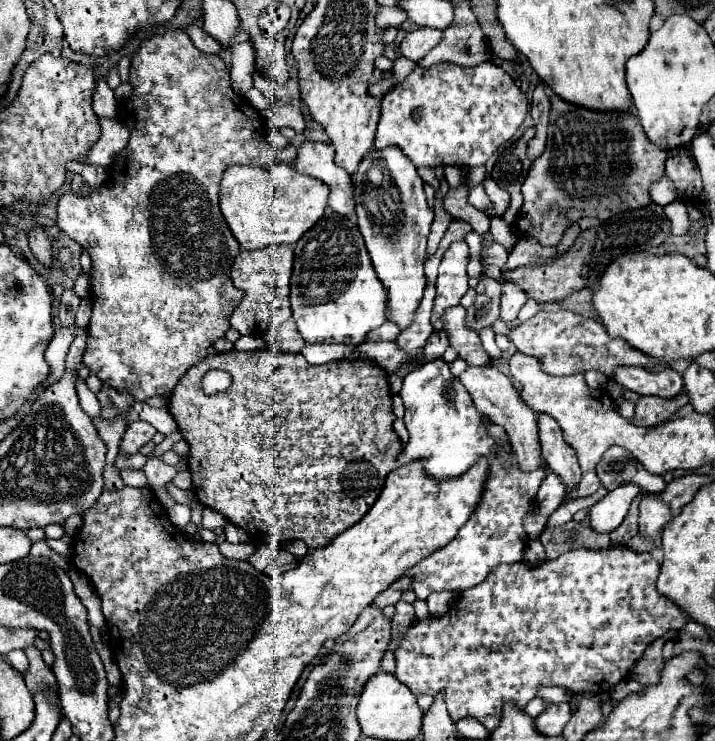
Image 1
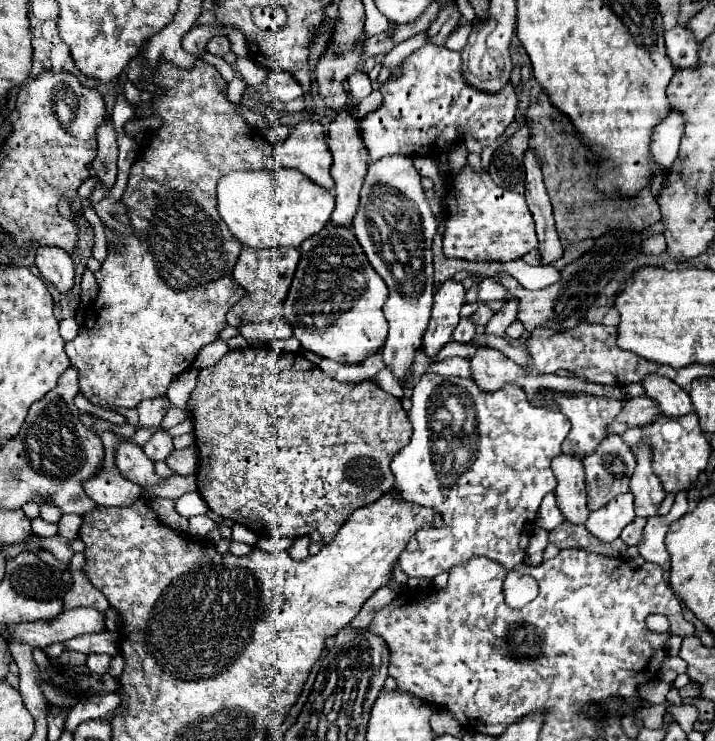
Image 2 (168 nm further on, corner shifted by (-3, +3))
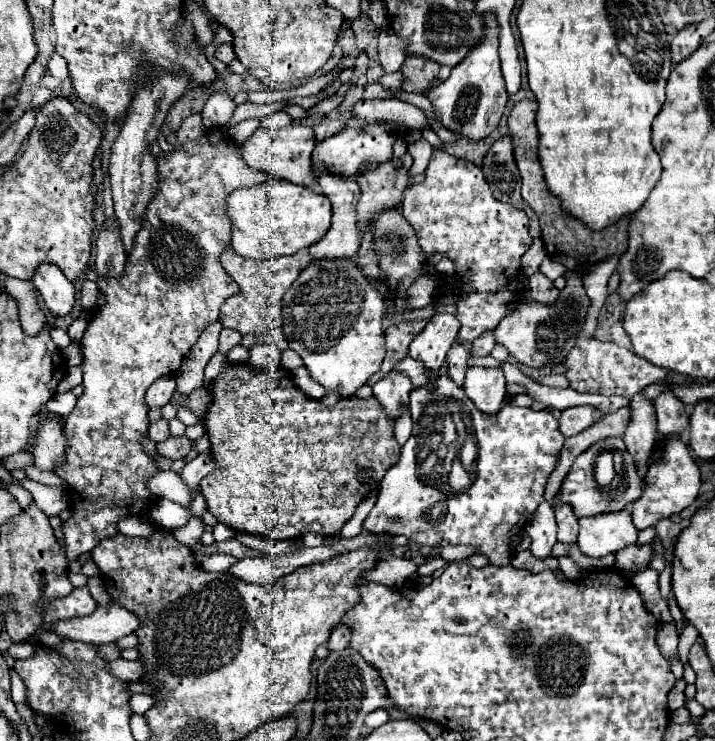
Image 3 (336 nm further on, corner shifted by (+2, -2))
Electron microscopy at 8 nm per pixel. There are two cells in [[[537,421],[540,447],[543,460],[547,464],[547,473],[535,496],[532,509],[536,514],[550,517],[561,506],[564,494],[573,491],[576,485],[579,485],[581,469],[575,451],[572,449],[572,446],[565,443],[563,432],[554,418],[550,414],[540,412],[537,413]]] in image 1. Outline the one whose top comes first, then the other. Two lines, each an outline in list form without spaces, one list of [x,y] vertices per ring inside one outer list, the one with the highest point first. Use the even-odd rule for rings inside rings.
[[[537,413],[539,440],[547,469],[556,473],[568,492],[579,485],[581,469],[572,446],[564,441],[563,432],[550,414]]]
[[[546,469],[546,471],[546,476],[535,496],[532,509],[536,514],[550,517],[561,506],[563,496],[568,491],[556,473],[552,473],[550,469]]]

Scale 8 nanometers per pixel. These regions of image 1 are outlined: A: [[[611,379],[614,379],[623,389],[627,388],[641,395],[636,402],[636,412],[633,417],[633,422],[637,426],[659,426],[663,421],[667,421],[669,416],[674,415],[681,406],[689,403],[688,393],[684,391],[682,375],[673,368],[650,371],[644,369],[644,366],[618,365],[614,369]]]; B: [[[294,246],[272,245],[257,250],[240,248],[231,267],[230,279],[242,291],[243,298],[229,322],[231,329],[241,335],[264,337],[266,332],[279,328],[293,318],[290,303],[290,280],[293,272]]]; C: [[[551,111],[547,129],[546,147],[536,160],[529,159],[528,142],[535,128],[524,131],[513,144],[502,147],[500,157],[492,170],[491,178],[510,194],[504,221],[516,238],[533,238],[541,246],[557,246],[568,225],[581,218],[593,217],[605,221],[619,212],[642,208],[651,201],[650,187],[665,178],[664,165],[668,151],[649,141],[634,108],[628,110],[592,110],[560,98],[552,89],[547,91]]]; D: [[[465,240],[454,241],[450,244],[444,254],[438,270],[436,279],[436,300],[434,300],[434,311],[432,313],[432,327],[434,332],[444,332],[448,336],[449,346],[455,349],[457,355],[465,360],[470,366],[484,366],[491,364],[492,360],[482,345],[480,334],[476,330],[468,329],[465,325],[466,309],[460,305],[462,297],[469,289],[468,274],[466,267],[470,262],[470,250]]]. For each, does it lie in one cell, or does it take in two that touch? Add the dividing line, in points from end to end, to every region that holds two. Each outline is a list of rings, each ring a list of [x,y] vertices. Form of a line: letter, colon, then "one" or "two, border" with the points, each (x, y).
A: two, border (683, 392), (669, 398), (656, 395), (641, 396)
B: one
C: two, border (533, 161), (527, 176), (520, 186), (522, 202), (510, 226)
D: two, border (459, 305), (456, 304), (448, 307), (442, 313), (441, 330)

